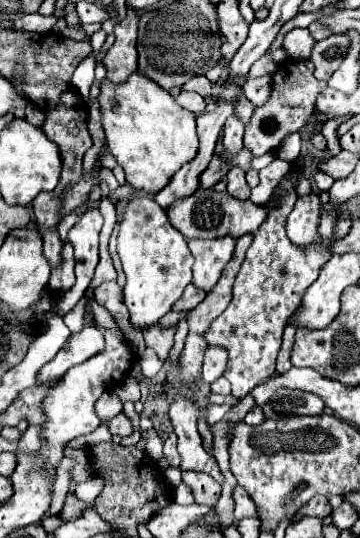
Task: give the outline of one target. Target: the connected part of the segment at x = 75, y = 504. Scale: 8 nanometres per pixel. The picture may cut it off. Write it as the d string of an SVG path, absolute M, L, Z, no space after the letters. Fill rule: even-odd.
M69 494L67 500L65 500L65 506L63 506L63 510L61 510L61 516L63 516L65 520L75 520L75 518L81 516L81 512L83 512L83 502L81 502L77 496Z

